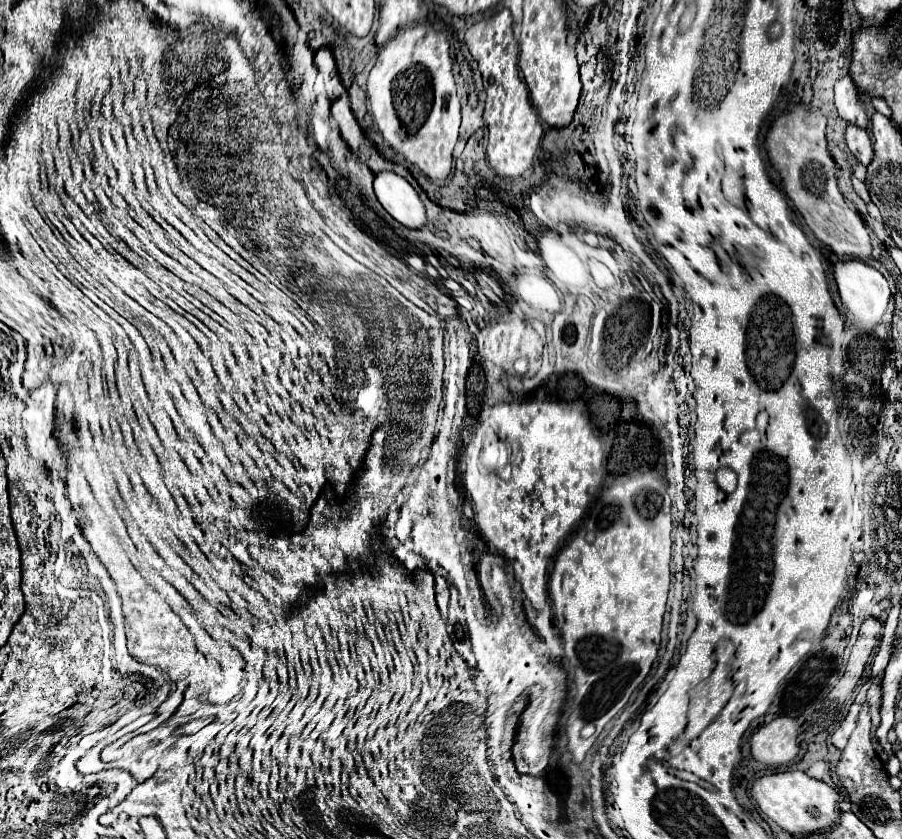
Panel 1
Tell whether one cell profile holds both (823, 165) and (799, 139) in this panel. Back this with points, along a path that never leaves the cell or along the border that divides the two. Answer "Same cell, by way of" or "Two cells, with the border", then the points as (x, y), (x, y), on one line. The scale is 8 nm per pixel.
Same cell, by way of (809, 155)

